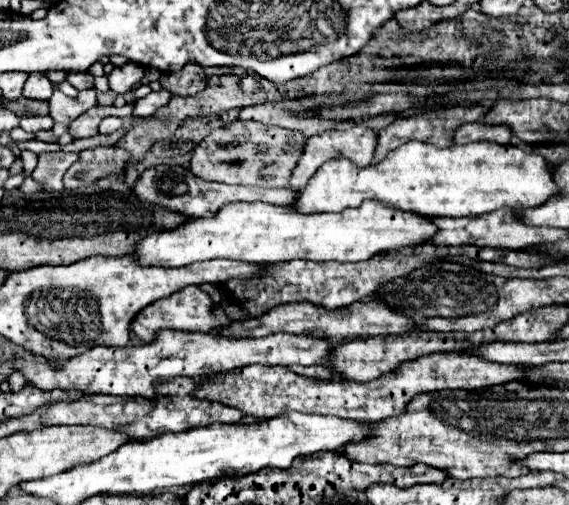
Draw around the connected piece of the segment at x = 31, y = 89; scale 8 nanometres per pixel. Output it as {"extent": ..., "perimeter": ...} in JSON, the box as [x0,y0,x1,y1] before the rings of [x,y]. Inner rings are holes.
{"extent":[24,74,52,100],"perimeter":[[[30,74],[30,78],[24,84],[24,96],[34,100],[50,100],[52,82],[46,74]]]}

